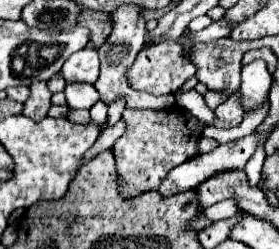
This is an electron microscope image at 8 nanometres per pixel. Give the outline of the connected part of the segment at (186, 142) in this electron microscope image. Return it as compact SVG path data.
M176 105L142 111L126 109L122 119L126 123L126 131L116 139L112 153L116 159L120 195L124 199L132 199L134 195L158 189L158 181L162 181L174 165L188 161L198 150L200 154L208 153L219 145L215 139L200 137L206 123L194 119L188 111L182 111Z

